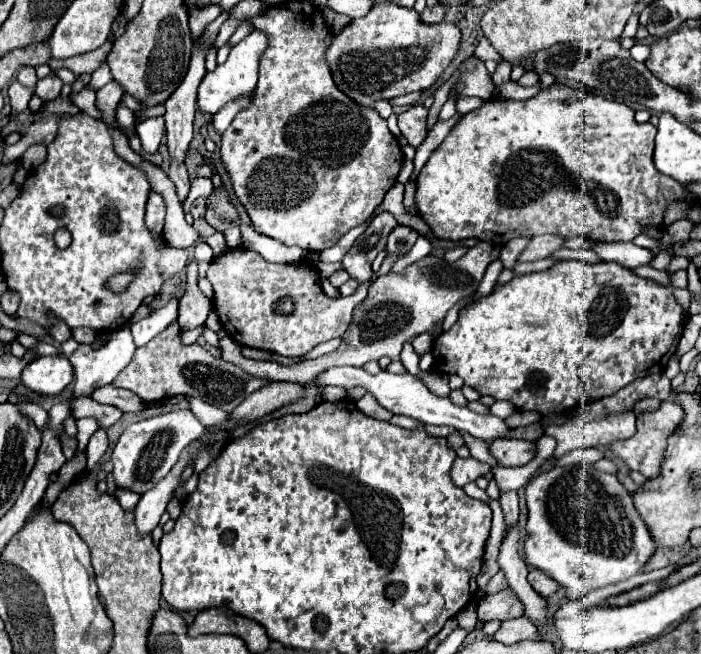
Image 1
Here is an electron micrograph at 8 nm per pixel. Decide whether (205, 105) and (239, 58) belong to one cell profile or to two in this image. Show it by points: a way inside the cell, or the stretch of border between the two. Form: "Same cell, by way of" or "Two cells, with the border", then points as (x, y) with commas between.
Same cell, by way of (213, 100)

